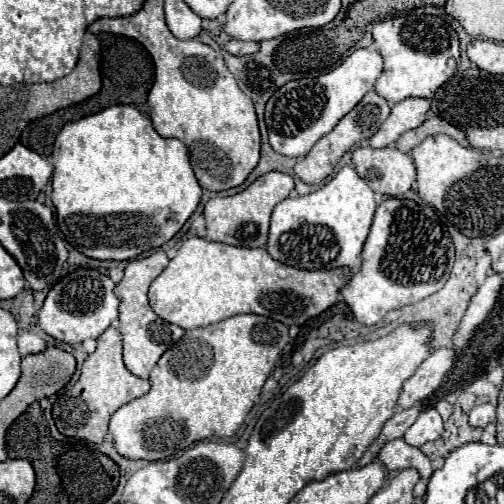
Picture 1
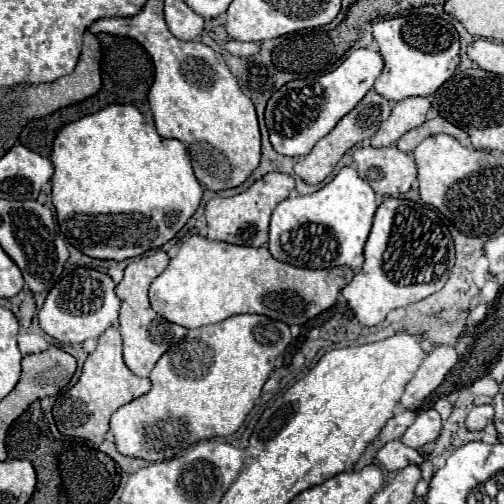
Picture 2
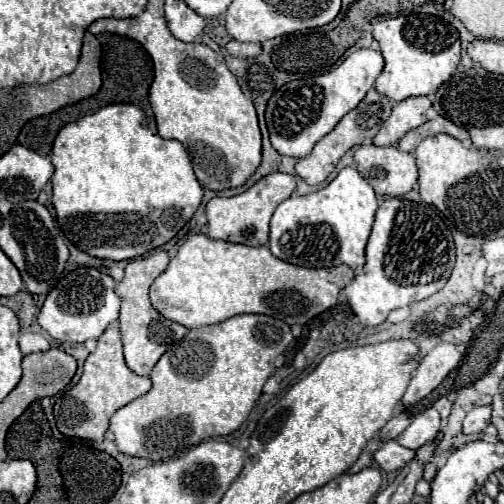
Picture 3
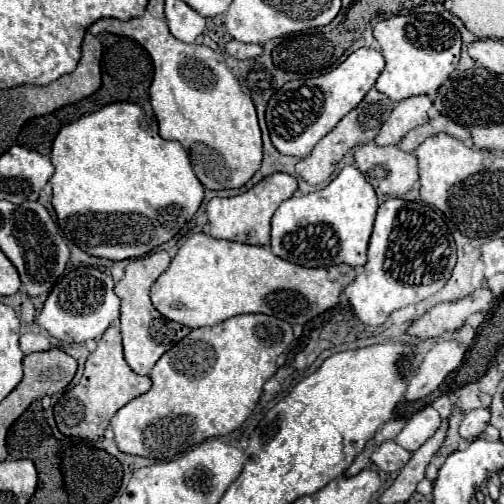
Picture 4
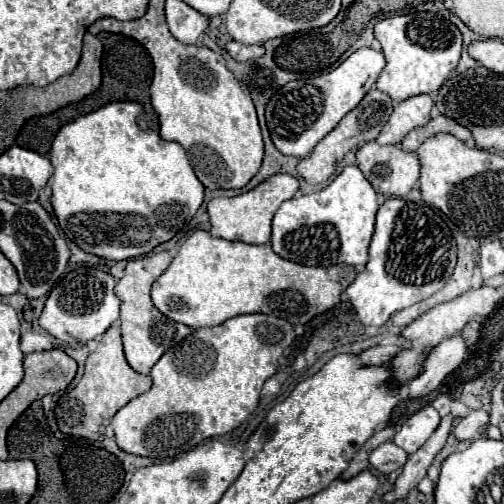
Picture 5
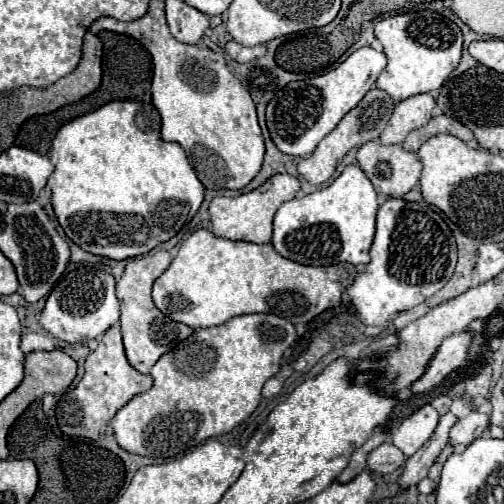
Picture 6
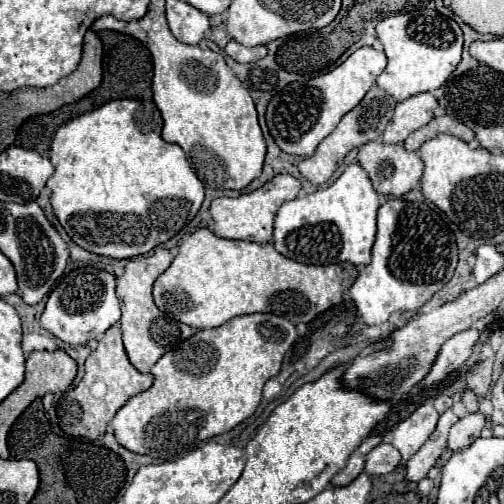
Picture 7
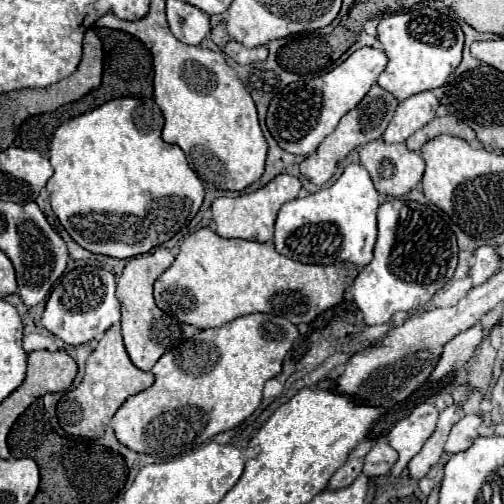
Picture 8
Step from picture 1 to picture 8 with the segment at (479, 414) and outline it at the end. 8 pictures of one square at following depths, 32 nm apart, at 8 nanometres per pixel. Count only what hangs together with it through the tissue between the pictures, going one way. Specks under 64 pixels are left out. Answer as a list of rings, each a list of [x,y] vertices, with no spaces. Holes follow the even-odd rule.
[[[470,414],[470,416],[464,416],[462,420],[458,420],[454,424],[454,428],[450,430],[450,438],[448,438],[444,450],[448,454],[468,450],[472,446],[472,442],[478,438],[478,428],[482,426],[482,422],[484,420],[478,414]]]

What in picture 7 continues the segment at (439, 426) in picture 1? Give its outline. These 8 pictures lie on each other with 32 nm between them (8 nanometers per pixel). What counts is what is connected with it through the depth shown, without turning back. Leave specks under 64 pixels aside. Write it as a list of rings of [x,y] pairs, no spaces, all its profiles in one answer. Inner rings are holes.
[[[426,402],[420,408],[416,408],[404,422],[400,422],[396,426],[396,430],[392,430],[390,444],[396,444],[396,448],[402,454],[402,462],[404,464],[430,438],[430,434],[436,428],[438,416],[440,414],[436,412],[436,408],[430,402]]]

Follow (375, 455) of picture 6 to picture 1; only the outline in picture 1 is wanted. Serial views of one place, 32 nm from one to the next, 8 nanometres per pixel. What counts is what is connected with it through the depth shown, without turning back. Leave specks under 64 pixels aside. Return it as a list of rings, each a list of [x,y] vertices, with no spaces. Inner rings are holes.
[[[396,438],[392,442],[388,442],[382,450],[380,450],[380,462],[388,468],[388,470],[404,470],[404,468],[414,468],[420,472],[420,476],[424,480],[428,480],[434,472],[430,458],[416,446],[410,446],[404,442],[404,438]]]

